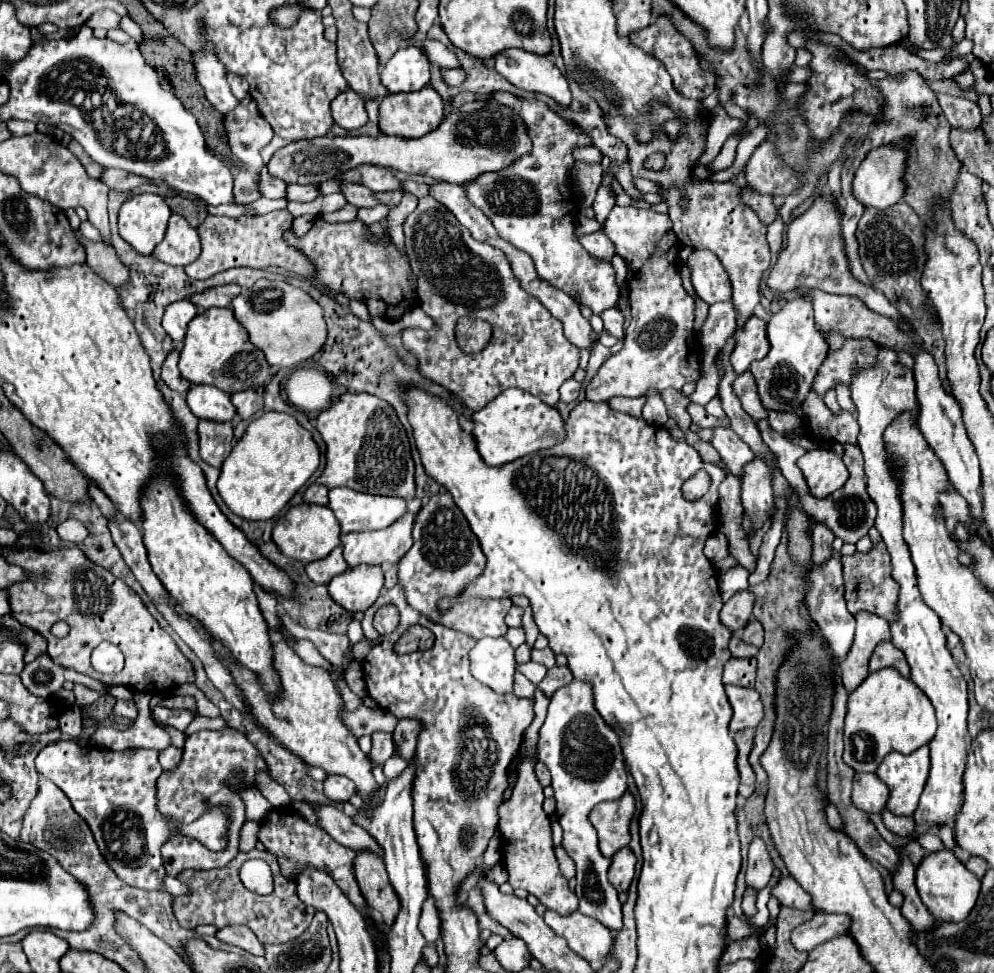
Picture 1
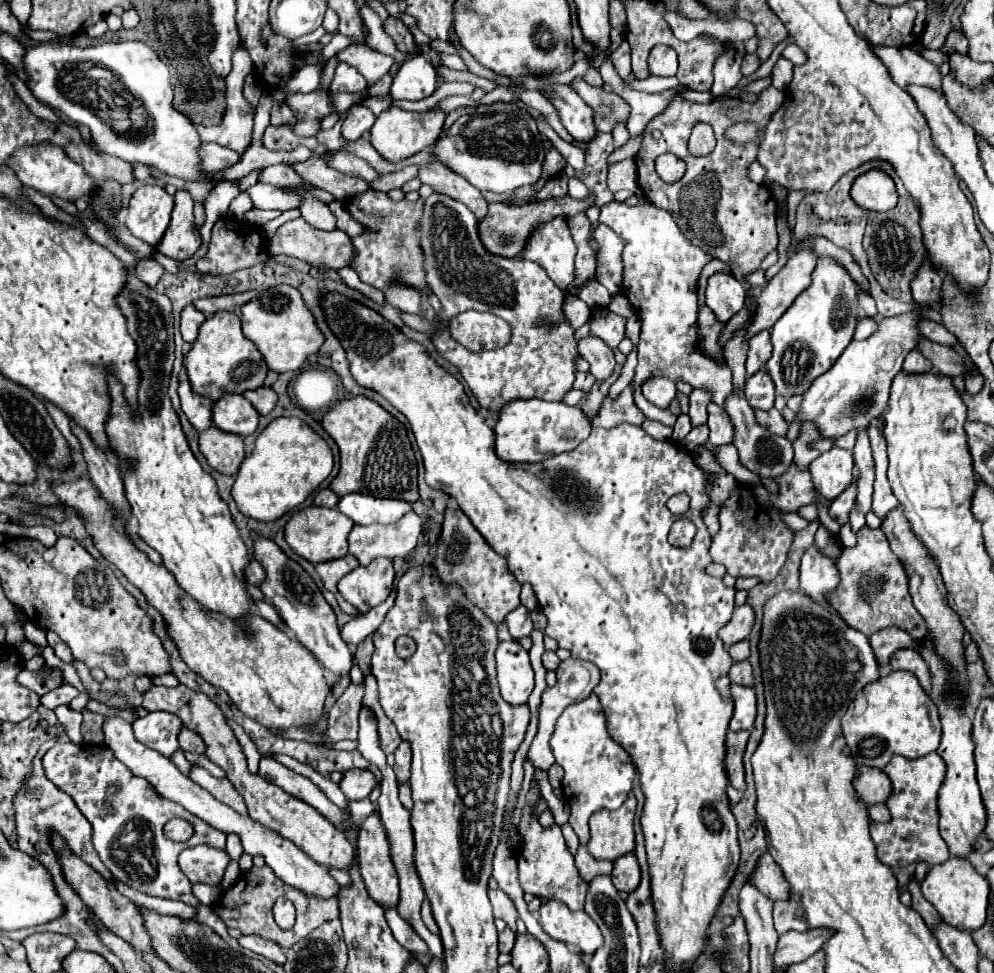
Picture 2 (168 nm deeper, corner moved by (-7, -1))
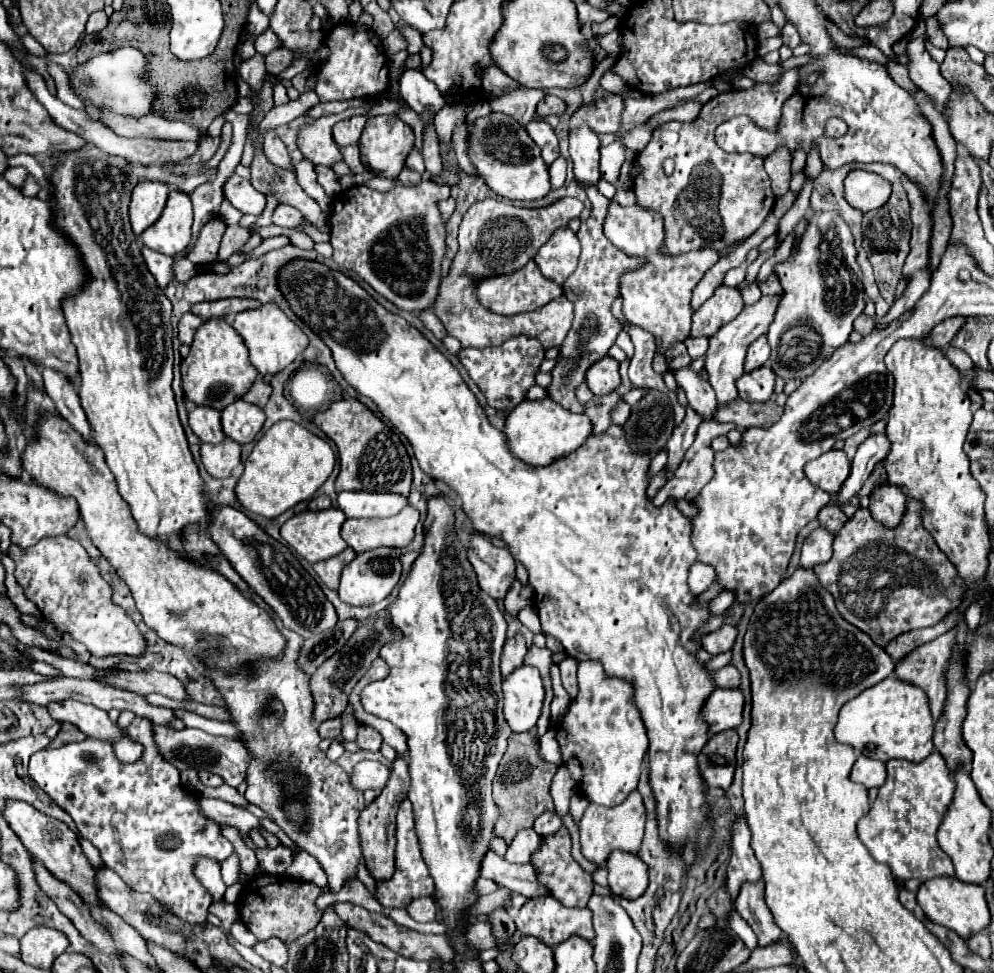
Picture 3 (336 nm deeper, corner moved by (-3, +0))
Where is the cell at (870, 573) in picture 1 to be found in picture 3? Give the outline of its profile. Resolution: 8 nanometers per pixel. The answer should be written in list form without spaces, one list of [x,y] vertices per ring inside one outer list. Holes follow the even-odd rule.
[[[908,502],[906,522],[902,522],[898,530],[886,530],[880,522],[874,522],[868,510],[860,508],[834,538],[832,548],[834,556],[826,564],[814,566],[814,574],[818,576],[820,586],[832,594],[840,616],[862,632],[870,634],[870,638],[878,646],[886,646],[886,642],[902,632],[938,624],[950,610],[954,610],[962,602],[964,586],[956,580],[954,564],[936,546],[930,532],[924,530],[922,522],[918,522],[918,506],[914,506],[914,502]]]

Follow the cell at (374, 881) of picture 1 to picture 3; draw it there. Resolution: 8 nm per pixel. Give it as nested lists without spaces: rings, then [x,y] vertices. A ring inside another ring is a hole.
[[[396,758],[392,762],[392,772],[390,778],[384,786],[384,790],[380,792],[380,796],[370,802],[360,818],[358,818],[358,834],[360,834],[360,848],[362,848],[362,856],[366,862],[368,872],[374,876],[376,882],[388,882],[394,874],[394,848],[396,848],[396,810],[400,806],[400,802],[406,798],[410,786],[410,776],[408,776],[408,766],[404,758]]]

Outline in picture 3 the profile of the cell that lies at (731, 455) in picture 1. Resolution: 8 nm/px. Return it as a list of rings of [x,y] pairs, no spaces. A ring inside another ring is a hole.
[[[690,368],[676,370],[674,378],[676,378],[678,386],[684,388],[688,404],[702,416],[702,420],[706,420],[706,422],[714,420],[718,402],[716,402],[716,394],[714,394],[712,386],[708,382],[702,382],[702,378],[698,378],[698,372],[692,372]]]

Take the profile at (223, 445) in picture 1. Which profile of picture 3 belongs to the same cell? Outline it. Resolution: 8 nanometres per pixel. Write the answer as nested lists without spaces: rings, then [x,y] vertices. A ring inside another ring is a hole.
[[[230,438],[220,444],[202,444],[200,454],[206,472],[214,478],[230,476],[230,472],[240,464],[240,444]]]

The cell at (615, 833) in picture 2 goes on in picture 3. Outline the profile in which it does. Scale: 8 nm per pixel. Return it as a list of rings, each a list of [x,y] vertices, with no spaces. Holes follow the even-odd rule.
[[[636,790],[630,792],[626,802],[622,802],[620,806],[614,806],[614,808],[590,804],[580,820],[580,846],[582,846],[584,858],[598,866],[604,866],[606,858],[614,850],[624,850],[624,852],[636,854],[638,846],[642,842],[642,834],[644,834],[644,820],[646,818],[644,818],[642,796]]]

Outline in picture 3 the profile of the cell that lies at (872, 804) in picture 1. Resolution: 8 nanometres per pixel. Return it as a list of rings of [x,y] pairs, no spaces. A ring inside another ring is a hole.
[[[860,756],[852,768],[850,780],[866,788],[880,788],[882,782],[886,782],[886,768],[882,762],[874,762],[872,758]]]

